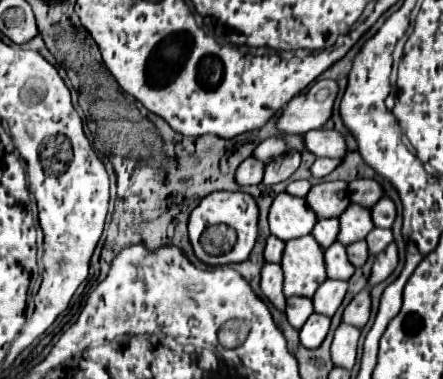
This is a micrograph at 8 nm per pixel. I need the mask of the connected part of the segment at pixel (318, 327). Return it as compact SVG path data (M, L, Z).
M314 312L306 320L306 324L300 328L300 344L304 348L318 348L322 344L322 340L326 338L328 328L330 328L330 318Z

